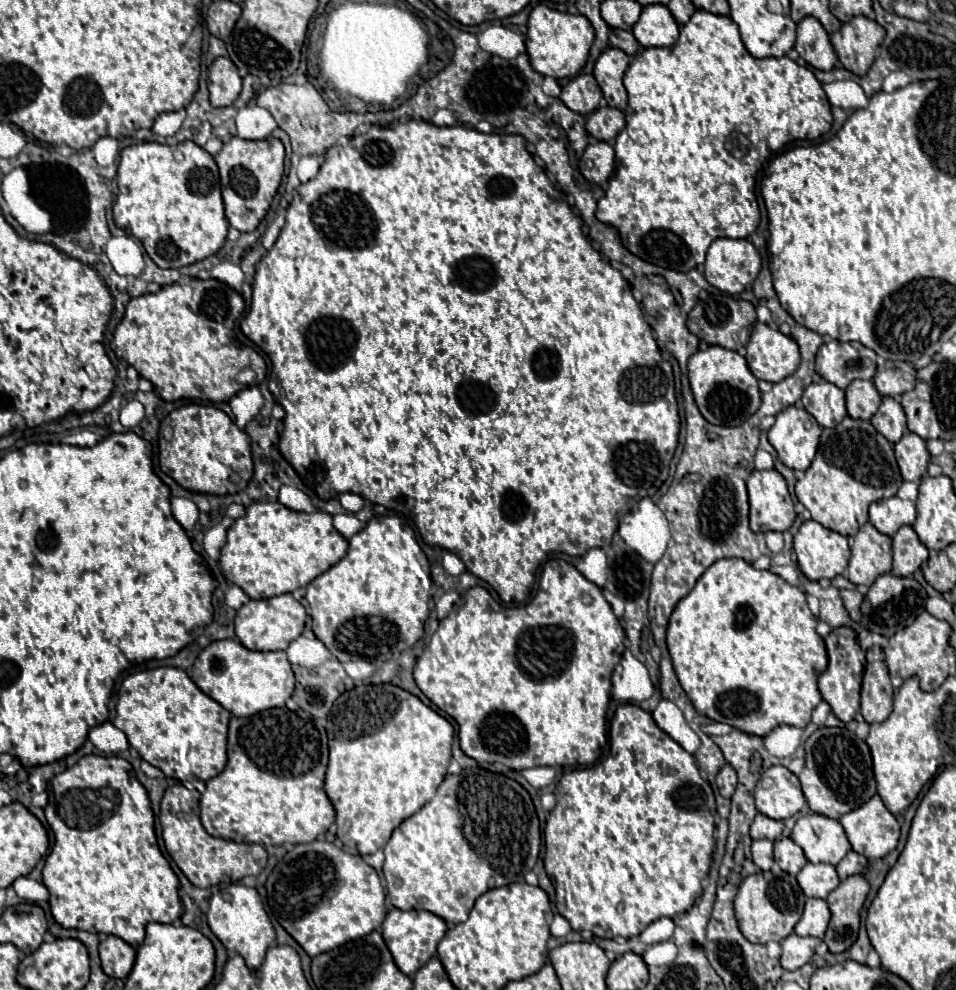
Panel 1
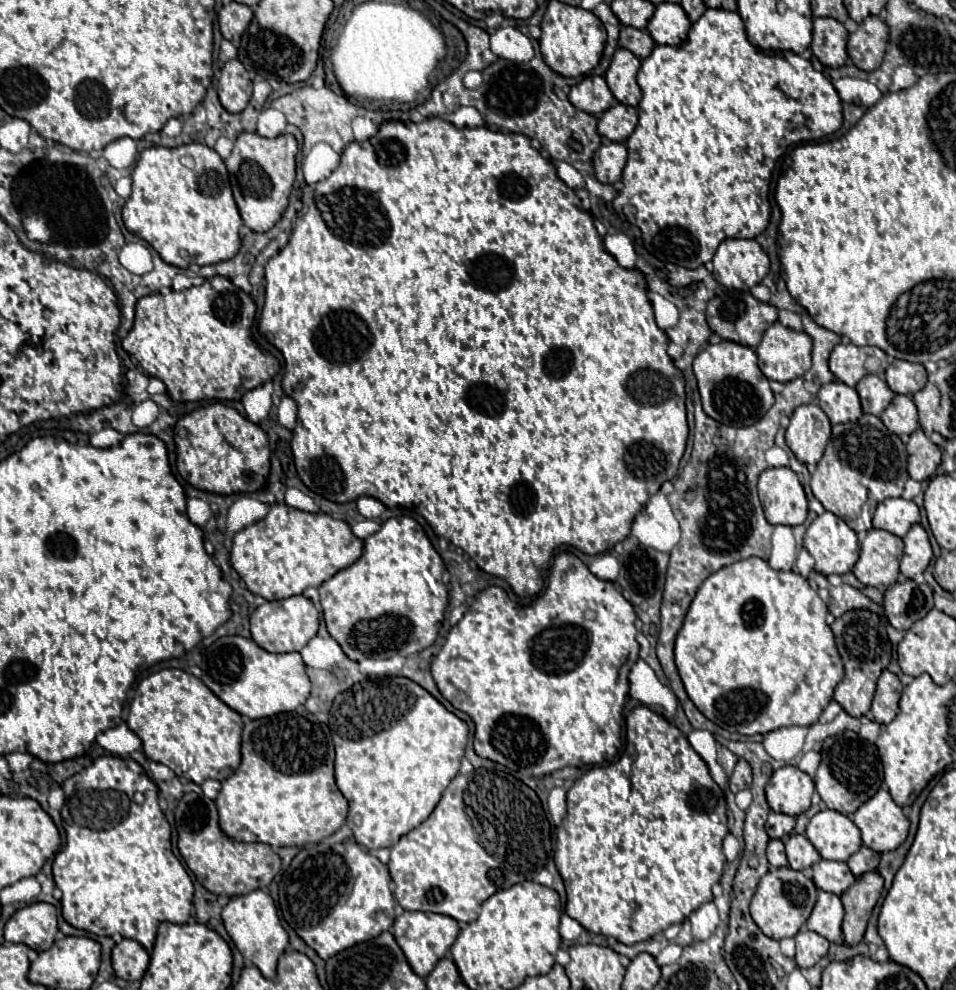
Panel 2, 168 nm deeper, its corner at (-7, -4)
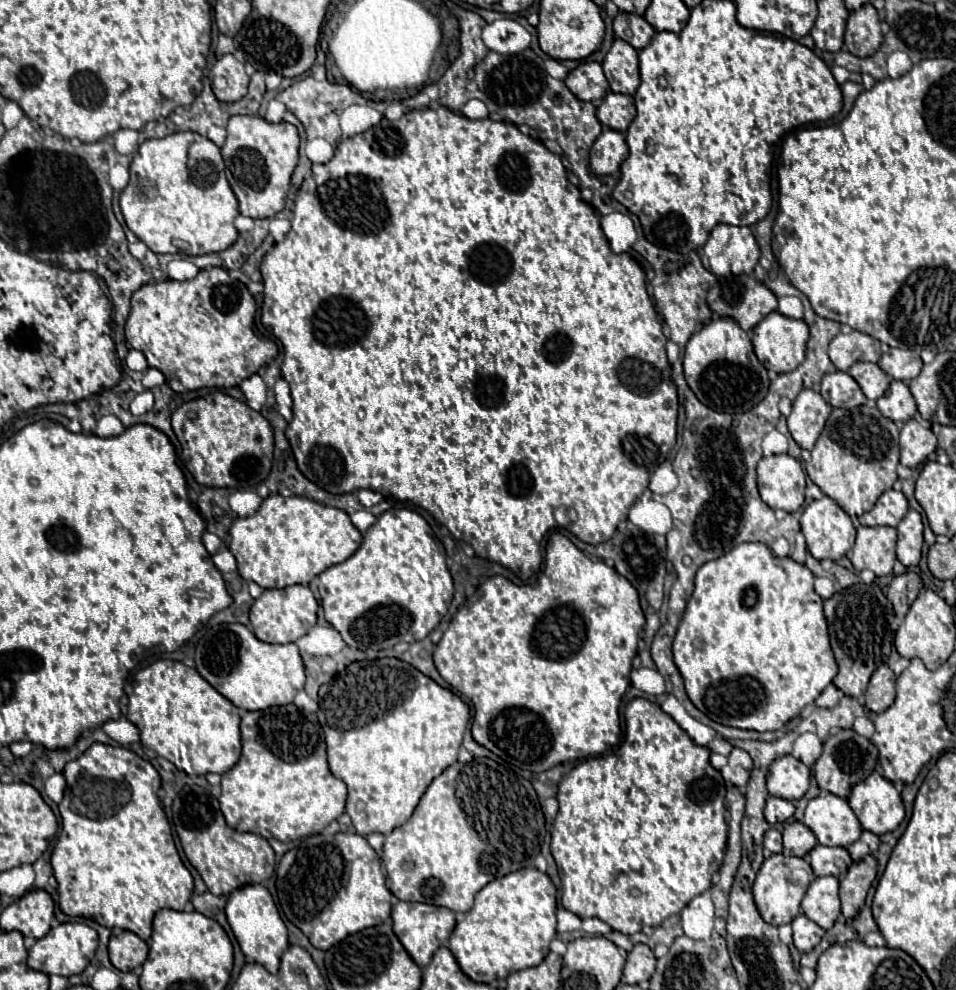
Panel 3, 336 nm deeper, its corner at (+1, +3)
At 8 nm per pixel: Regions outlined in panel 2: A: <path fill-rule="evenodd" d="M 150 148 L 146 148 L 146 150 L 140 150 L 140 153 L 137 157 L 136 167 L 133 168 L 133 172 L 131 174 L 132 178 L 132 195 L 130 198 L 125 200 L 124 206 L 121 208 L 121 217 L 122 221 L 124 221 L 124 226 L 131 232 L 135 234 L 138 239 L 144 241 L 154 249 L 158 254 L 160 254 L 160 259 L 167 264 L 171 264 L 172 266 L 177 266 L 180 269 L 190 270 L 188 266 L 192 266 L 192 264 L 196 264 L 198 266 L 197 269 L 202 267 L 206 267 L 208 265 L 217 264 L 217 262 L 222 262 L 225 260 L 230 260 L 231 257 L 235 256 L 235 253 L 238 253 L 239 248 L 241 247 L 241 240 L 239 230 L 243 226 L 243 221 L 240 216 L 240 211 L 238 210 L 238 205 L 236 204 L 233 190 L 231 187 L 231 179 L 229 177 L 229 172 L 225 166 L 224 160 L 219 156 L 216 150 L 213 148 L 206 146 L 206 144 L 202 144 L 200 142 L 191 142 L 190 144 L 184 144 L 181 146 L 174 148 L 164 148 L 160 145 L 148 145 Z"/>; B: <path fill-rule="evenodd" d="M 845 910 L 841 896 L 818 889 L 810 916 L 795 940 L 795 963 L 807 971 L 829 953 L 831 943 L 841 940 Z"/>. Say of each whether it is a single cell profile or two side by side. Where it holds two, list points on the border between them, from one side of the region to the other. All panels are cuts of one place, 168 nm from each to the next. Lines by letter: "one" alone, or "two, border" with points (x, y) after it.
A: one
B: two, border (804, 926), (823, 935), (831, 942)

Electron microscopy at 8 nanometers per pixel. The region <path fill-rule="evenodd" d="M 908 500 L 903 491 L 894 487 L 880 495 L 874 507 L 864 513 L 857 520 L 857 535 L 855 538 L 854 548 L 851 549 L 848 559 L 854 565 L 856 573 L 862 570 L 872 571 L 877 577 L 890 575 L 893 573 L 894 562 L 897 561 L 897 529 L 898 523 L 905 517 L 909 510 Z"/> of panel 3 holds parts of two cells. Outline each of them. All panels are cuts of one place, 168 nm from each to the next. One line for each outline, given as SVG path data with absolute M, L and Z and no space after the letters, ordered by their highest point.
M894 487L880 495L874 507L864 513L857 520L861 526L888 526L897 527L901 519L909 510L908 500L903 491Z
M856 525L856 528L854 548L847 555L856 573L870 569L877 577L892 574L894 562L897 561L897 529L861 525Z

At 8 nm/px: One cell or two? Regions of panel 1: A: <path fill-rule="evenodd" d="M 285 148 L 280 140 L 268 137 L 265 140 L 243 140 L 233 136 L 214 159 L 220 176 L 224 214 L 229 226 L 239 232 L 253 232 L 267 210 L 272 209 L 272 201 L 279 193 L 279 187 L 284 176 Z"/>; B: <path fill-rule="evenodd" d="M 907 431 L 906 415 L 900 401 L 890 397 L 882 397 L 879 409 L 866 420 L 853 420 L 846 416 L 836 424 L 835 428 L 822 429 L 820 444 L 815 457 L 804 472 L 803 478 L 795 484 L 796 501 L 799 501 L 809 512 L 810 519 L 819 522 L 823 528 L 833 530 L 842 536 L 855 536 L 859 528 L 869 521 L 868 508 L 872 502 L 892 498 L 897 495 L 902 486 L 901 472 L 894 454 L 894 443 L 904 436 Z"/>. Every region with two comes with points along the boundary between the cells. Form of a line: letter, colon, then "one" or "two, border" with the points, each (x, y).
A: one
B: two, border (870, 421), (880, 433), (892, 444)

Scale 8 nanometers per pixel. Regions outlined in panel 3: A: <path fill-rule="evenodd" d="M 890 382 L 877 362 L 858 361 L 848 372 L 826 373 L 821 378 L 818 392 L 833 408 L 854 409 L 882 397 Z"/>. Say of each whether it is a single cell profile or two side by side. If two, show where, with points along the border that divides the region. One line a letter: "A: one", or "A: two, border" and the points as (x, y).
A: two, border (847, 373), (858, 385), (868, 402)

